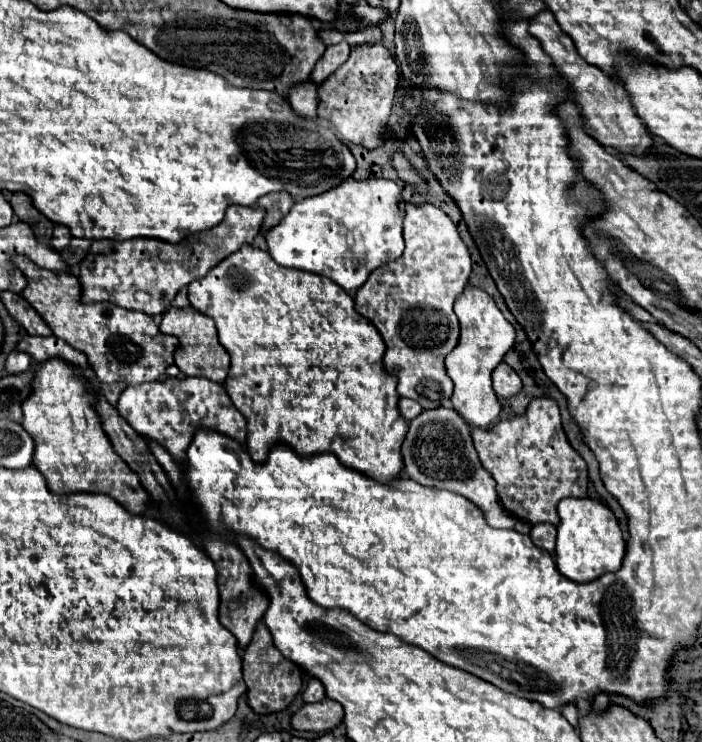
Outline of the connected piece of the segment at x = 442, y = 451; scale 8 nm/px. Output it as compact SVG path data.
M439 406L433 410L423 410L417 418L409 422L409 430L405 442L401 446L403 454L403 474L421 482L423 486L441 486L445 490L453 490L477 506L485 510L485 518L489 526L497 528L515 528L517 518L503 510L497 498L497 484L493 476L481 466L477 452L471 442L471 428L465 420L457 418L457 412L447 406Z

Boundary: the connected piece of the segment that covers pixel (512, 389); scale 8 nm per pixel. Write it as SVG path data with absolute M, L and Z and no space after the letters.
M501 362L495 370L493 370L493 390L503 396L509 398L513 394L517 394L521 390L521 378L517 376L517 372L507 366L505 362Z

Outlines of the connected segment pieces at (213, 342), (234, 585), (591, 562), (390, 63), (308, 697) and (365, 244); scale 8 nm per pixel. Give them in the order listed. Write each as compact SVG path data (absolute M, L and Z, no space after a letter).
M191 306L189 308L169 308L165 314L163 314L163 320L161 320L161 330L165 334L171 334L171 336L177 336L181 340L181 350L177 350L177 358L175 358L175 364L187 374L187 376L205 376L209 378L211 382L217 382L217 384L225 384L227 380L227 374L229 374L229 354L227 350L221 346L219 342L219 336L217 336L217 328L215 328L215 322L209 320L205 314L199 314L197 310L193 310Z
M213 538L213 542L205 542L205 552L209 554L209 558L213 558L215 566L217 566L217 582L219 582L219 594L221 594L221 606L219 606L219 620L223 626L227 626L241 648L245 648L251 642L255 624L263 618L267 606L269 606L269 598L267 594L255 584L253 580L253 568L247 560L247 556L243 554L243 550L239 546L235 546L233 542L217 542L217 538Z
M565 498L559 502L559 516L561 516L561 522L557 526L559 534L557 534L557 568L559 572L573 580L573 582L591 582L607 572L617 572L621 568L621 562L625 558L625 540L623 540L623 534L621 534L621 526L617 522L617 518L613 516L613 512L601 504L599 500L593 500L593 498Z
M383 44L355 46L349 60L337 72L333 72L321 84L321 88L317 86L319 116L331 120L335 126L345 126L345 129L336 129L337 136L343 143L377 148L381 144L377 138L377 126L389 122L397 88L399 66L393 54Z
M309 678L307 688L303 690L303 700L305 702L319 702L325 698L325 688L317 678Z
M369 176L363 180L347 178L329 192L297 200L289 214L273 228L267 230L265 240L269 254L281 266L309 270L337 282L343 290L357 290L369 276L371 270L397 260L403 254L403 218L405 218L405 200L397 182L387 178Z

